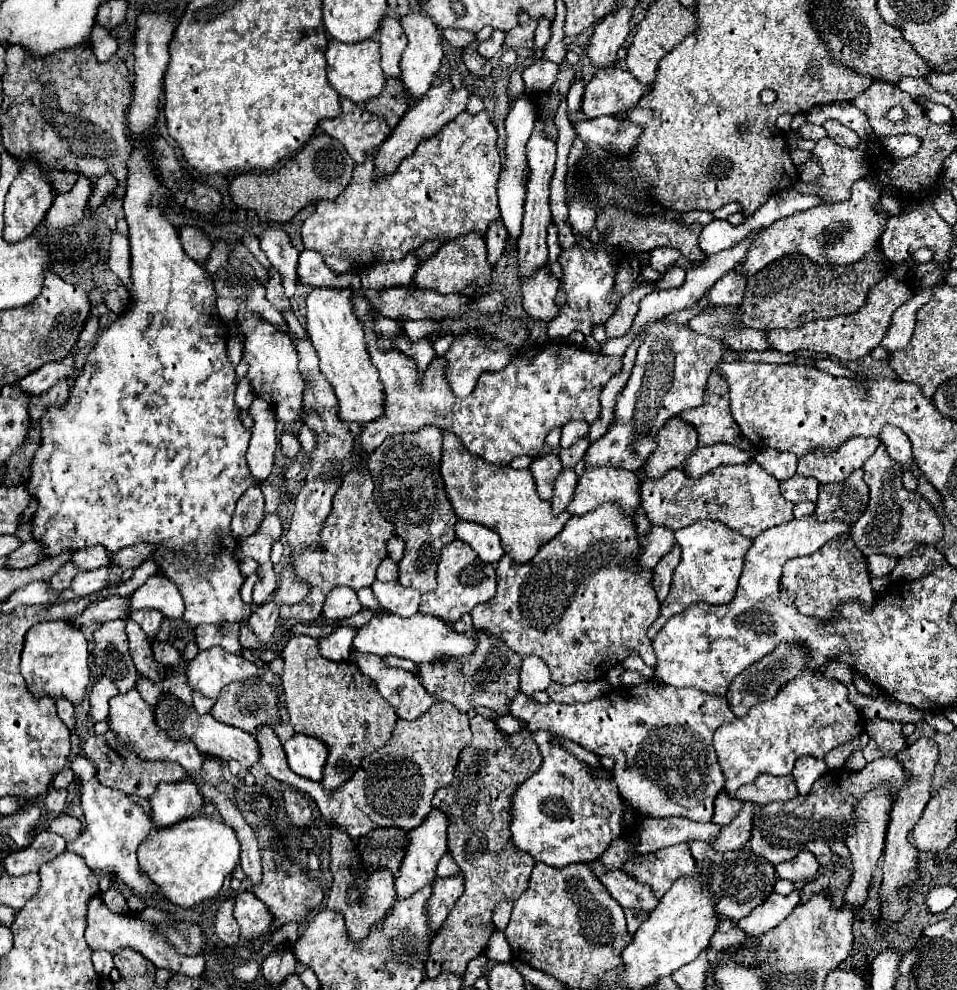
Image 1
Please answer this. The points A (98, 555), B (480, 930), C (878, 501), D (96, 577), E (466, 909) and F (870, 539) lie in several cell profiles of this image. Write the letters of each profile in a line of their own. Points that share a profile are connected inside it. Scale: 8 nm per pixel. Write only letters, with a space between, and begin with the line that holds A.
A
B E
C F
D

